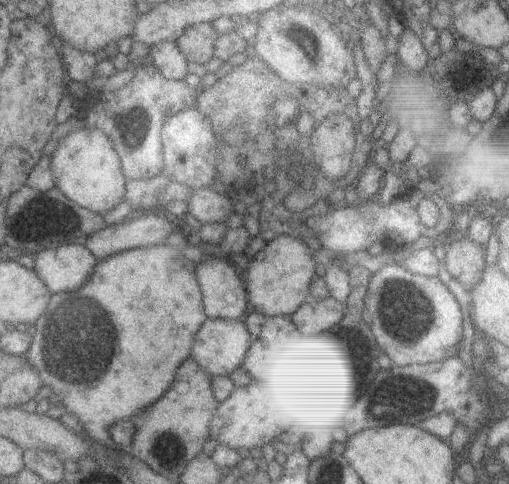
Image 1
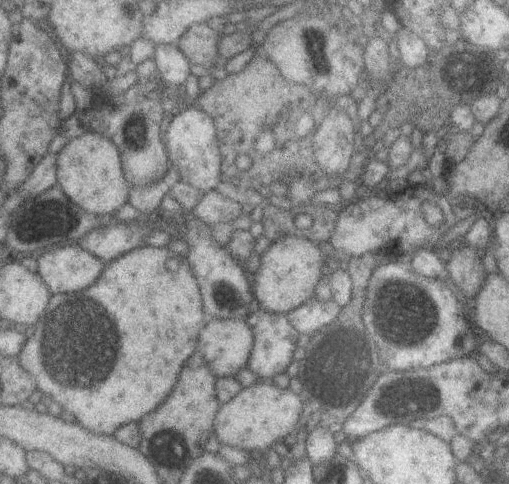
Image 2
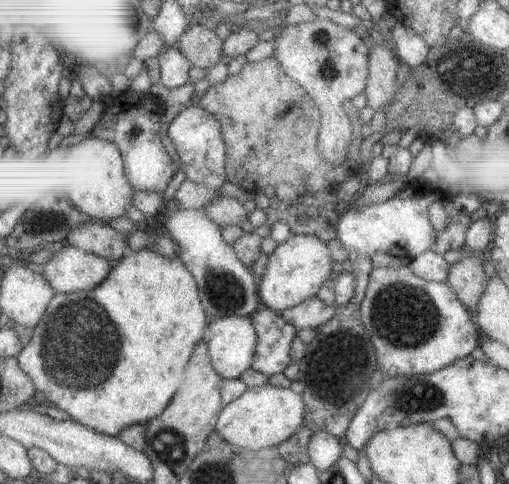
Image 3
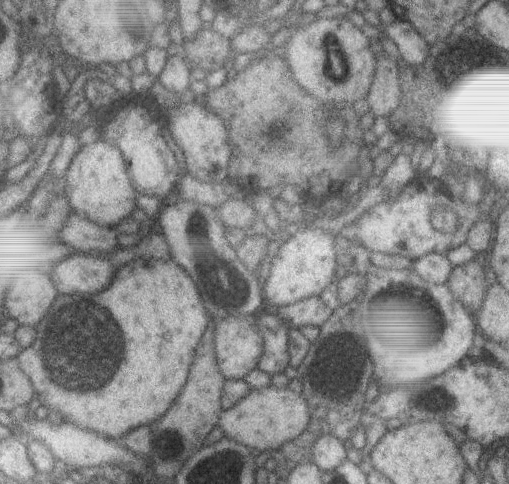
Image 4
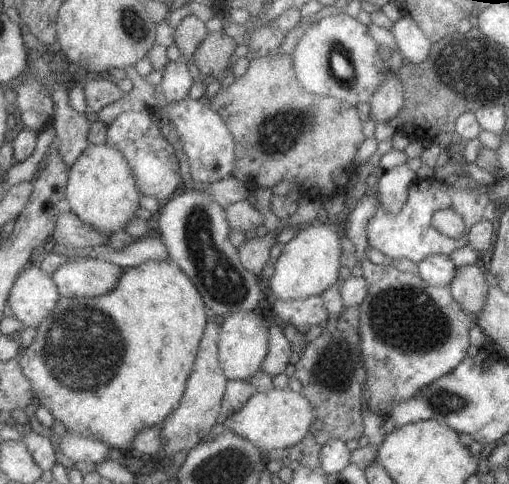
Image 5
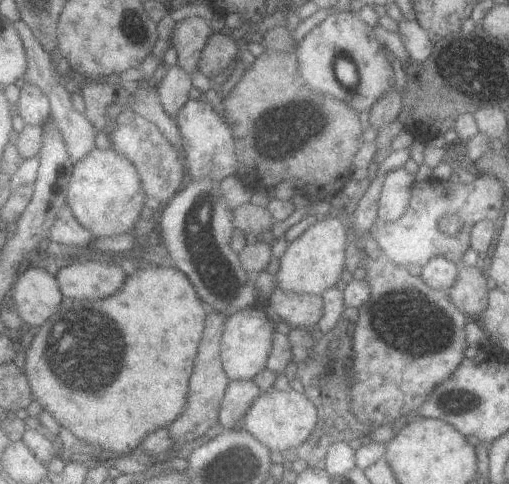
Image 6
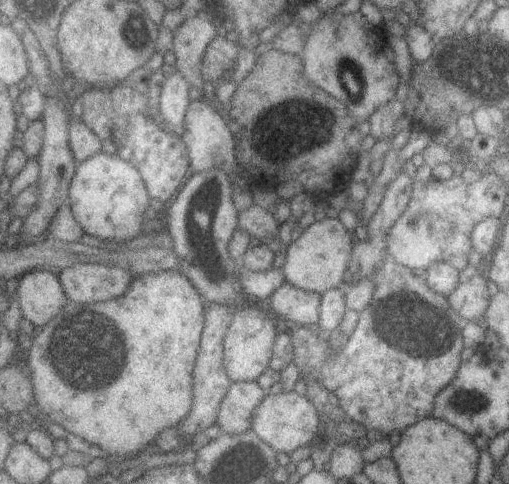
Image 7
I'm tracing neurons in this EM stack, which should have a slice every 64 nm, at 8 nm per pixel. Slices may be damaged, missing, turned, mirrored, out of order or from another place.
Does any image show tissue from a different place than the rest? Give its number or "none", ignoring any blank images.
none

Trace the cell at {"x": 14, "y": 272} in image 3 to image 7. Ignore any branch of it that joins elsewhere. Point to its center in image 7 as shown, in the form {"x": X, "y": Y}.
{"x": 42, "y": 296}

